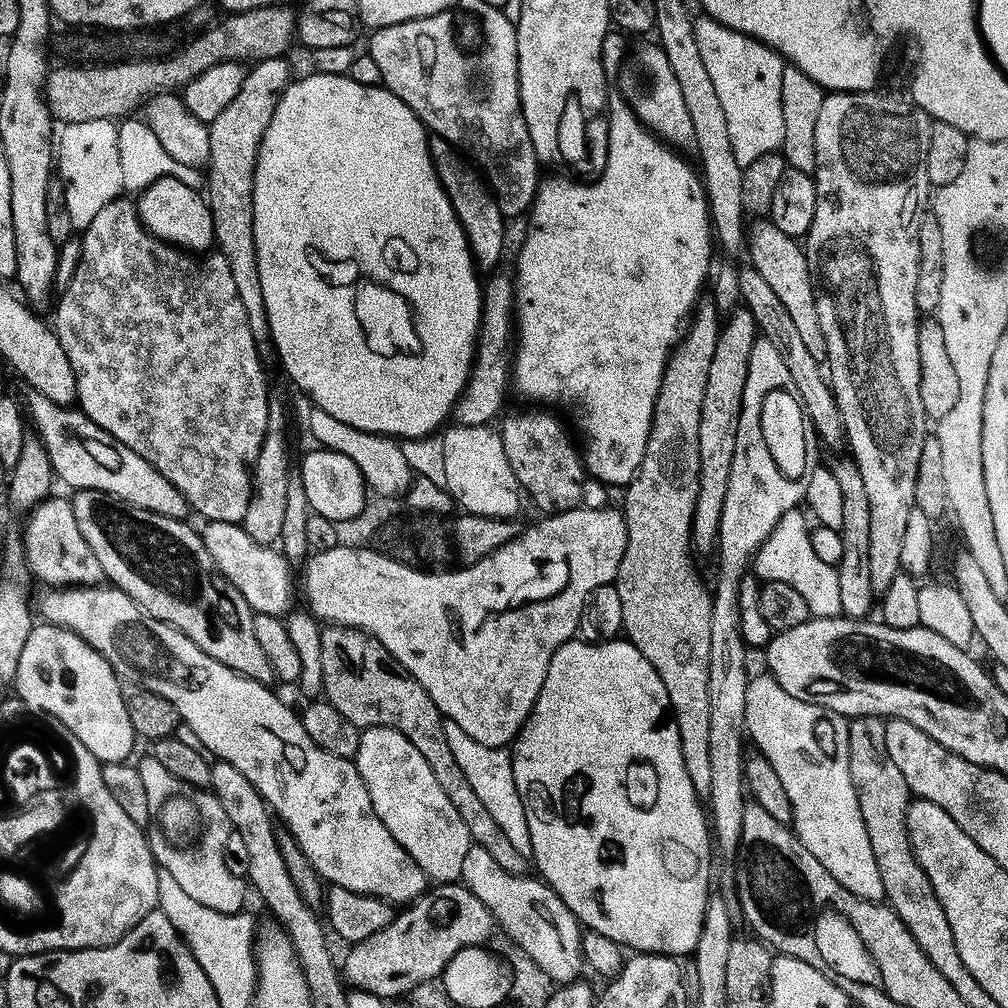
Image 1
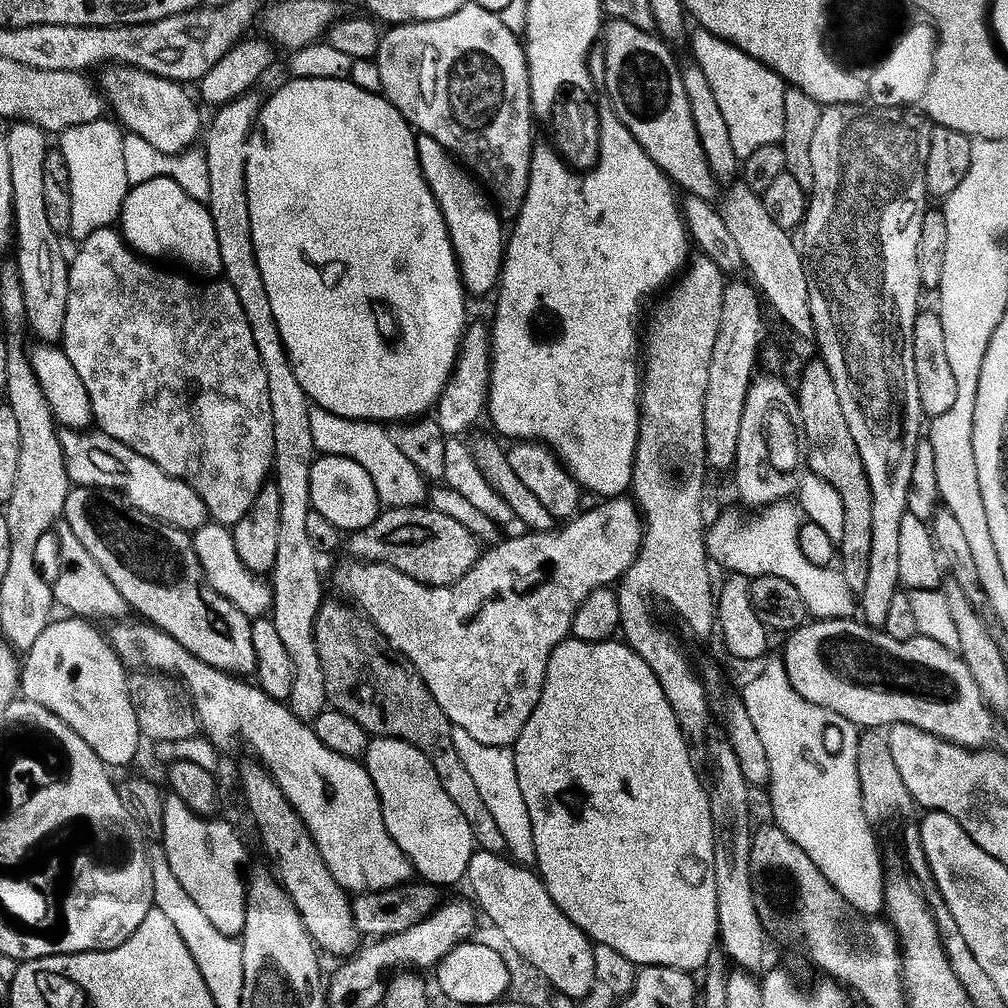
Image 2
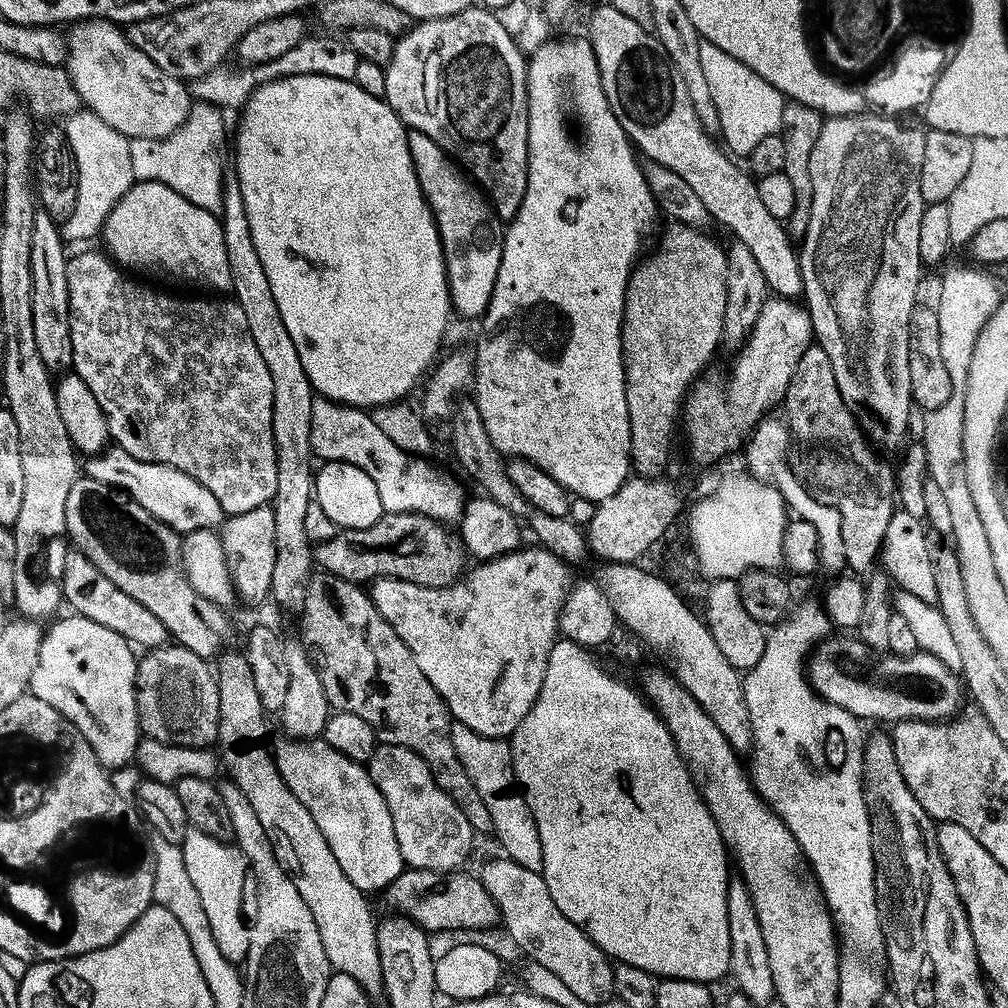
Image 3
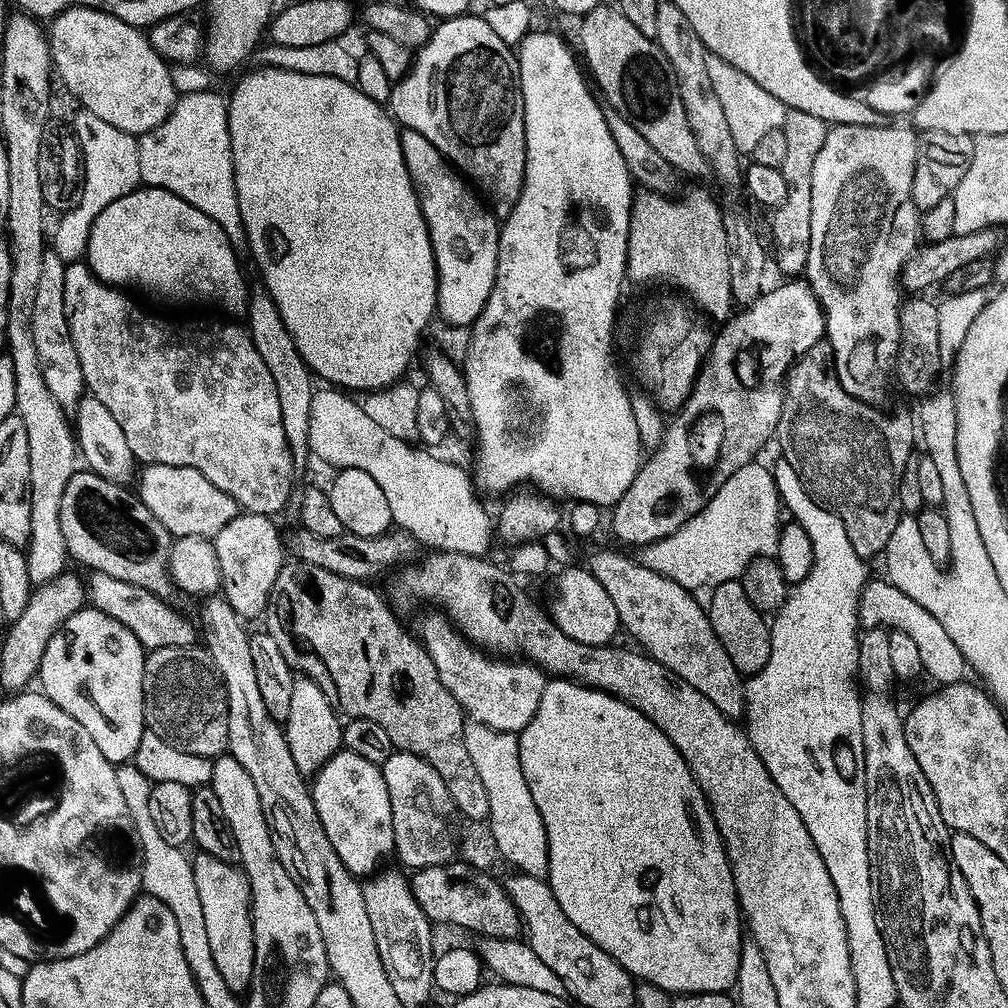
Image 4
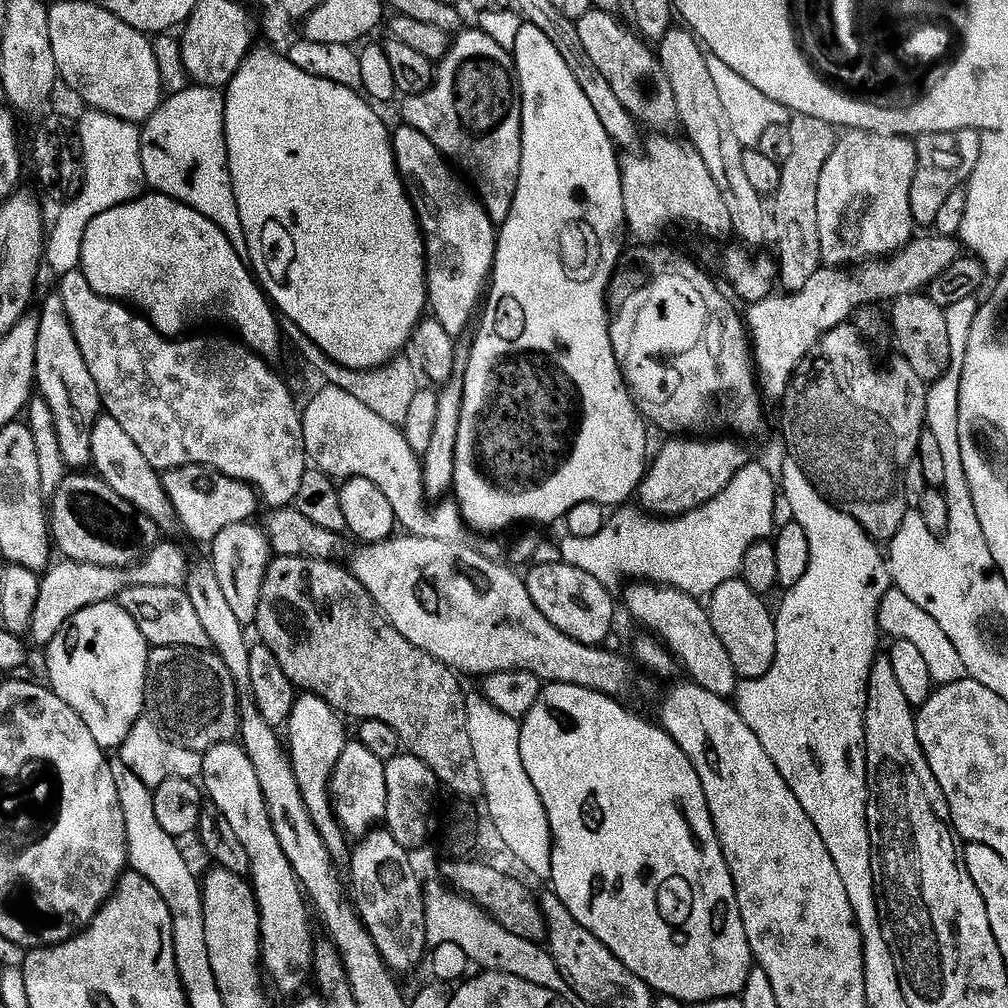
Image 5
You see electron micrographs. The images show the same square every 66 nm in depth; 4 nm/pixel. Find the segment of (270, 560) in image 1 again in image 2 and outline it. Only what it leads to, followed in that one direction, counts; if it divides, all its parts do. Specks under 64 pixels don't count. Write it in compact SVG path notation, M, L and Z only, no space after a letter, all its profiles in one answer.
M207 522L191 533L192 545L196 551L198 562L204 571L204 579L218 594L222 594L242 614L249 618L260 618L271 609L272 590L267 583L264 584L259 575L251 572L240 560L238 550L234 546L231 531L225 525Z

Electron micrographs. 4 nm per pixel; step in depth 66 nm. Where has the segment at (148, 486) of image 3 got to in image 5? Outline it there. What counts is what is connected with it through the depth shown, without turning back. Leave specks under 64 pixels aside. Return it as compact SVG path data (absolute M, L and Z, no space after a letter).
M204 465L167 469L161 475L161 480L177 523L181 524L188 535L204 544L211 543L226 526L245 523L251 519L256 504L258 505L258 494L251 485L220 472L213 472Z

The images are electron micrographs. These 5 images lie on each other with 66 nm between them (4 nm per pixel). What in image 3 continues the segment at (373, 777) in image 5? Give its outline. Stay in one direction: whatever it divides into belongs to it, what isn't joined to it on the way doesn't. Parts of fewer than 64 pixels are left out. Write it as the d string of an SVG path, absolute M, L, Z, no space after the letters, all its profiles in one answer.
M296 743L300 744L284 744L274 752L285 786L313 815L322 838L326 838L334 858L338 858L338 866L342 866L342 874L362 890L383 890L406 865L398 850L390 810L375 780L363 763L349 760L333 748L307 748L307 743Z

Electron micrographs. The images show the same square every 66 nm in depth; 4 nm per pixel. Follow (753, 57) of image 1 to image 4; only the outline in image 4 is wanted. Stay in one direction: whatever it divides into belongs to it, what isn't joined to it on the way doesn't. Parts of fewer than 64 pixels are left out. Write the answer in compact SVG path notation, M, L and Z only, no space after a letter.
M714 55L706 58L706 71L710 73L710 83L714 85L714 94L718 94L718 102L726 113L726 122L730 125L730 134L734 134L734 142L741 154L751 154L761 137L770 130L778 130L784 126L785 106L774 94L762 90L750 74L742 74L730 62Z

